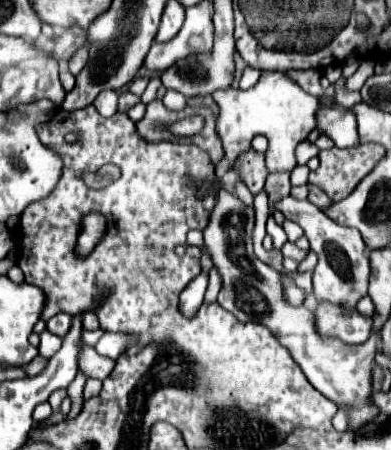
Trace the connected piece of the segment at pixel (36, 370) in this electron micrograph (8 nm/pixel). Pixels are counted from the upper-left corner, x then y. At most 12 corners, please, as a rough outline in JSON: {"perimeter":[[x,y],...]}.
{"perimeter":[[37,355],[23,369],[28,376],[36,376],[45,369],[47,359]]}

